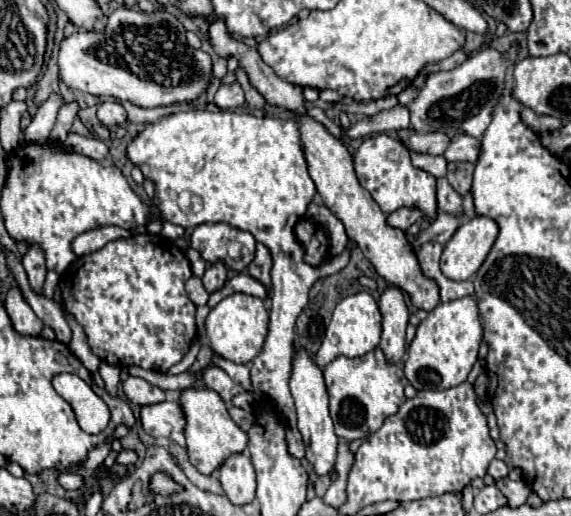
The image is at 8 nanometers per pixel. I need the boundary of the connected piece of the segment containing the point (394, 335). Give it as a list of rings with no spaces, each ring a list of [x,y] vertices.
[[[390,285],[380,295],[380,313],[382,313],[382,341],[380,347],[384,355],[394,361],[402,363],[406,355],[406,325],[408,325],[408,307],[404,303],[404,295],[398,287]]]

